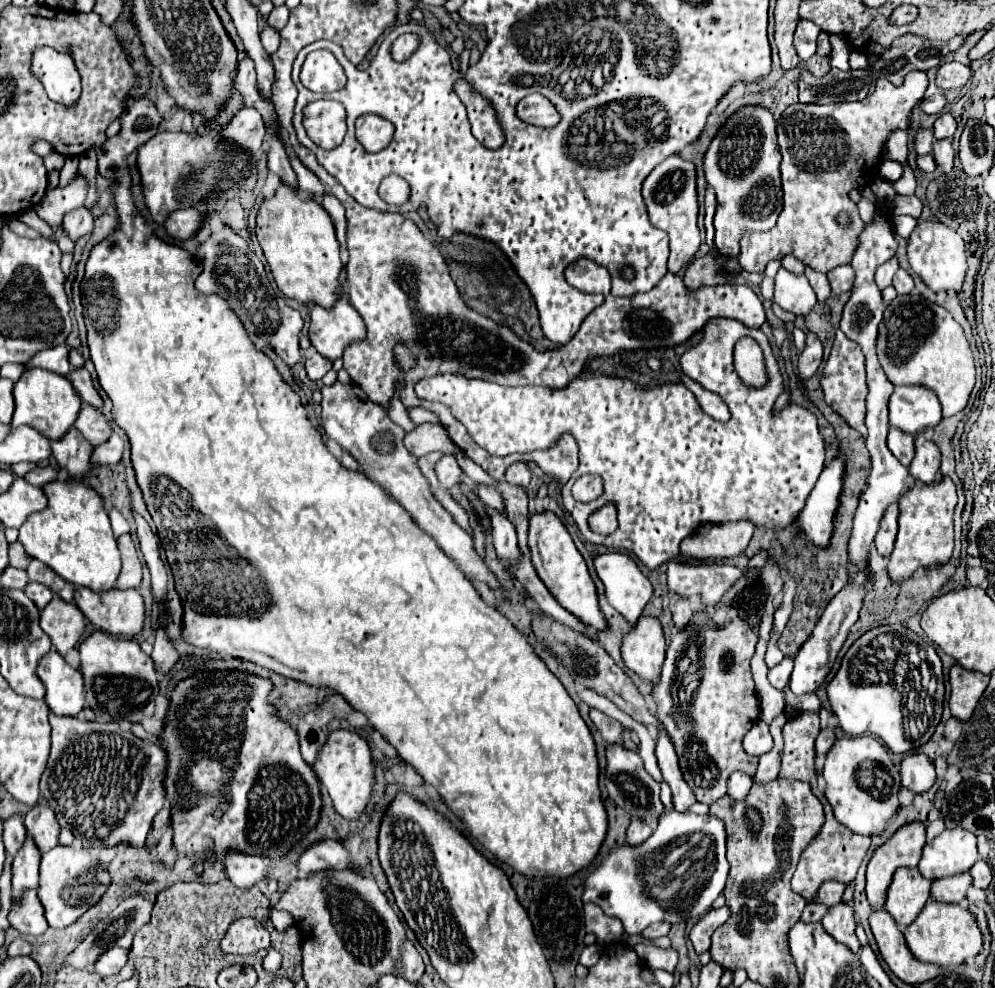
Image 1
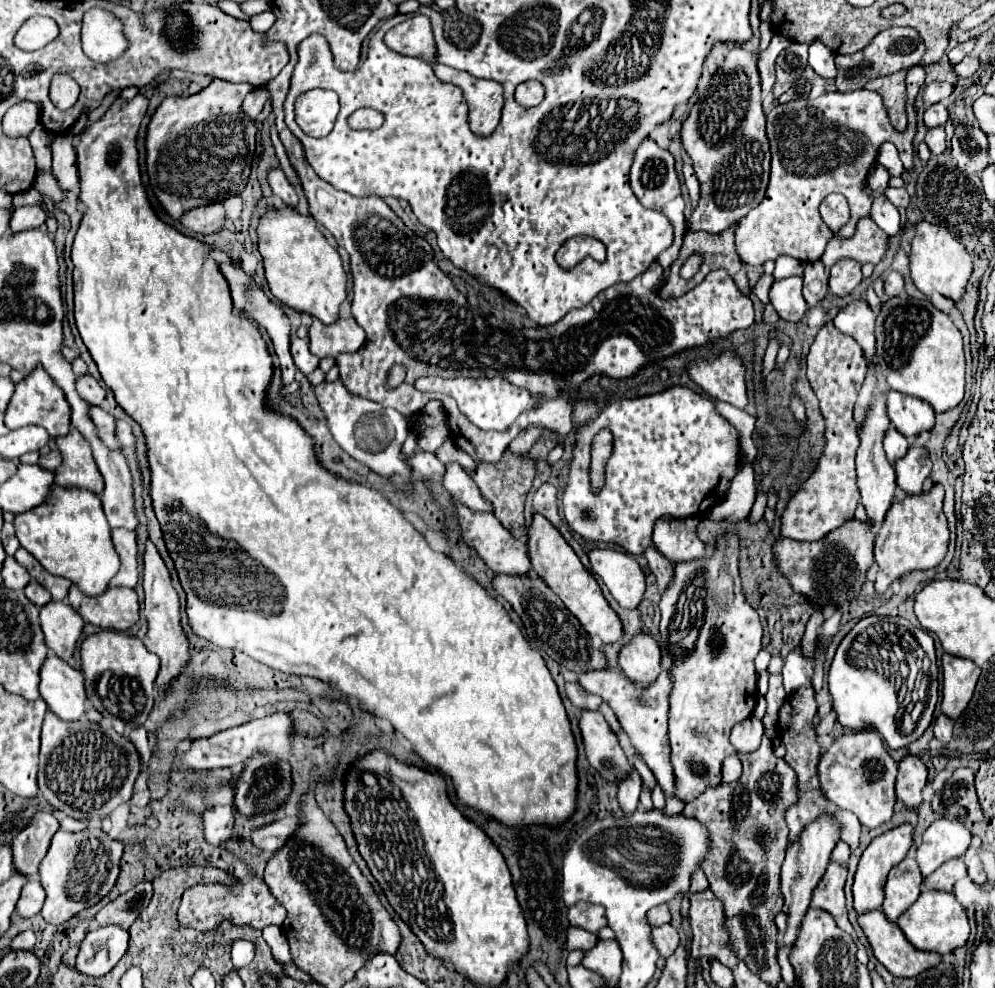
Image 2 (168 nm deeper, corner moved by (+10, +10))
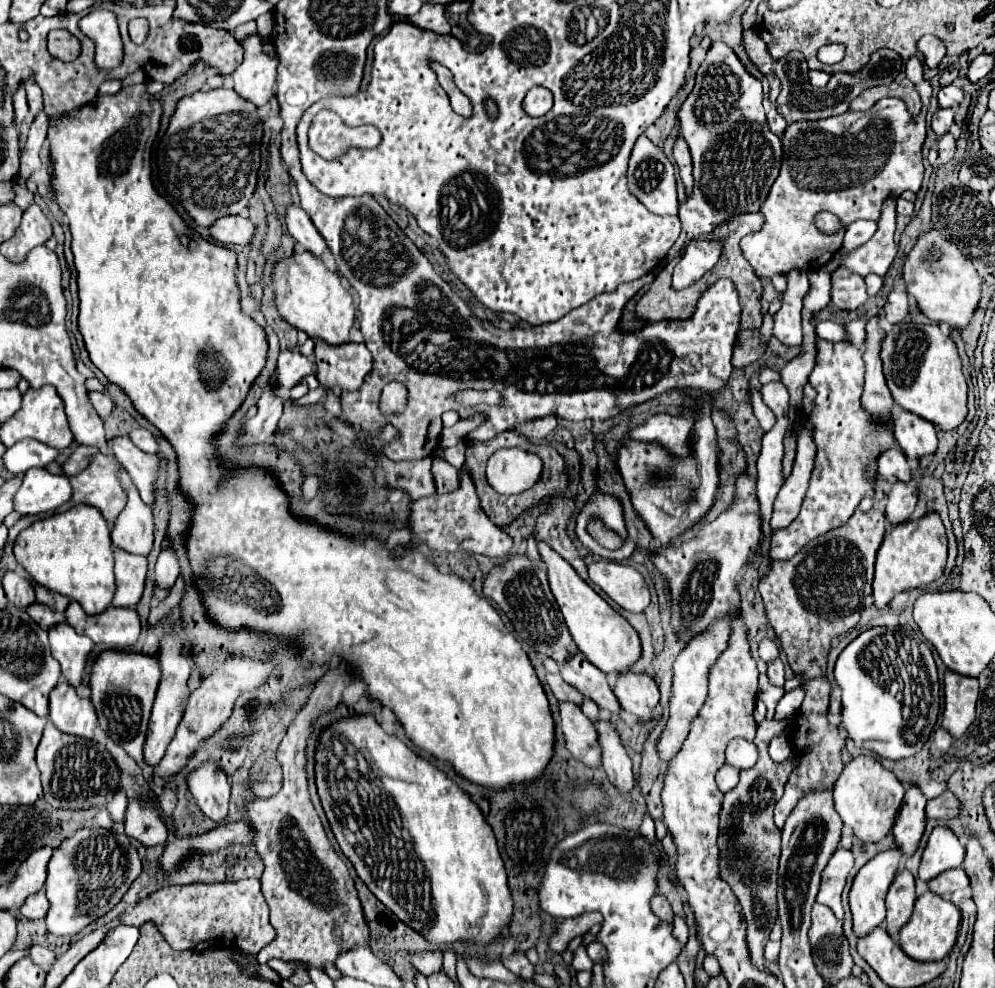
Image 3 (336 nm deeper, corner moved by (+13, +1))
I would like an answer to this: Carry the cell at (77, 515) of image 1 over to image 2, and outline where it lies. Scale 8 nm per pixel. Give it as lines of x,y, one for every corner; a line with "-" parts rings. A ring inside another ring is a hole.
52,486
52,494
44,504
14,518
14,528
22,548
26,548
50,574
68,578
86,596
106,592
112,576
120,568
102,502
94,492

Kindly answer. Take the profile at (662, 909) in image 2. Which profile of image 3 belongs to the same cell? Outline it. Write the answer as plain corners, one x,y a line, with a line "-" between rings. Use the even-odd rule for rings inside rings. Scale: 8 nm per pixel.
655,895
653,897
653,901
651,901
651,909
653,909
653,913
661,919
661,921
667,921
669,925
673,923
673,909
671,909
671,905
669,905
669,901
663,897
663,895

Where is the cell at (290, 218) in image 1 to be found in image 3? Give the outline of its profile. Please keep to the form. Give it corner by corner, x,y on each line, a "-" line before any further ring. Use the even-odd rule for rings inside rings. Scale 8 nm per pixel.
293,251
289,259
283,257
275,263
271,281
275,289
275,307
283,321
331,345
349,341
349,329
353,327
355,319
353,299
341,285
339,275
329,271
319,257
315,257
311,251

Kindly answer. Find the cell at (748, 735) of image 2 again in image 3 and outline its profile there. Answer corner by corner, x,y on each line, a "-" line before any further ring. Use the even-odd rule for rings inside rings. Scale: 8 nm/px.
733,739
727,745
727,763
737,769
751,769
757,761
757,745
747,739

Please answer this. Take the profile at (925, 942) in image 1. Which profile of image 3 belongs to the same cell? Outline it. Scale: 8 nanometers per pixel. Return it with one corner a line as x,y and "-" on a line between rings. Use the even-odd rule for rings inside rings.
929,891
923,897
917,899
911,919
899,931
899,945
913,959
919,959
919,961
943,961
951,953
951,949
953,949
953,945
957,941
959,921
961,921
959,909
951,901
945,901
939,895

